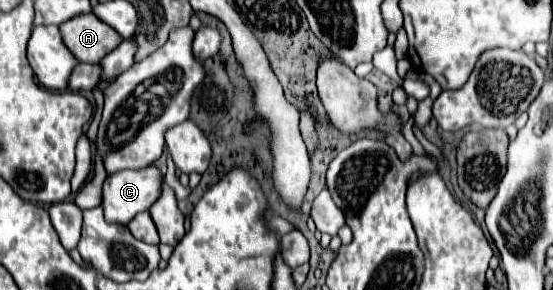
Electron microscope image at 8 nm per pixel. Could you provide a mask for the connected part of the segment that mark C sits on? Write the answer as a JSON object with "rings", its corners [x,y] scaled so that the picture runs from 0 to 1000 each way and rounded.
{"rings":[[[286,572],[257,586],[217,586],[188,628],[188,745],[195,766],[231,772],[235,752],[268,724],[297,641],[297,600]]]}

